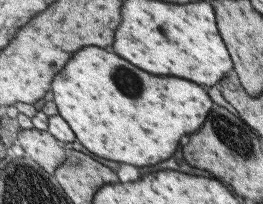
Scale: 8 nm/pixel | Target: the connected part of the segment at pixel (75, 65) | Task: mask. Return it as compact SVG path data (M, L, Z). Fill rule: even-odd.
M86 47L68 63L68 71L56 75L54 85L59 114L72 125L80 143L95 155L110 161L130 163L136 167L148 167L170 159L184 135L198 131L212 111L212 99L204 87L180 77L158 77L142 71L116 53L108 53L100 47Z

